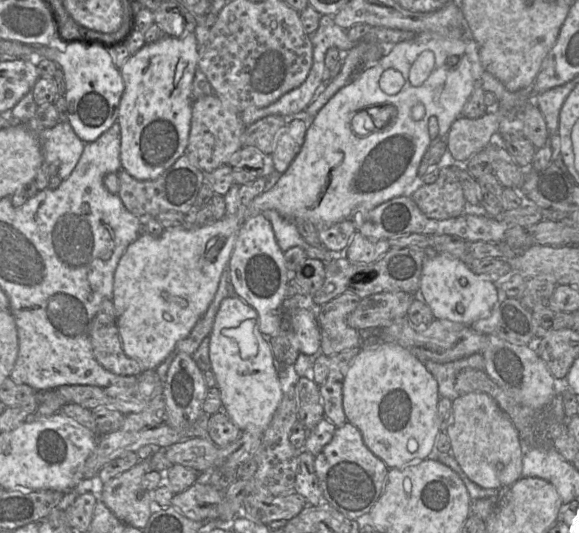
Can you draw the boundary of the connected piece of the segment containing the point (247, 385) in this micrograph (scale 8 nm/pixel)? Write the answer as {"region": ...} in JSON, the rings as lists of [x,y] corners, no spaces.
{"region":[[[227,296],[221,302],[209,336],[211,371],[221,394],[222,411],[241,431],[264,433],[282,400],[283,392],[279,367],[269,342],[259,330],[256,310],[238,296]]]}

